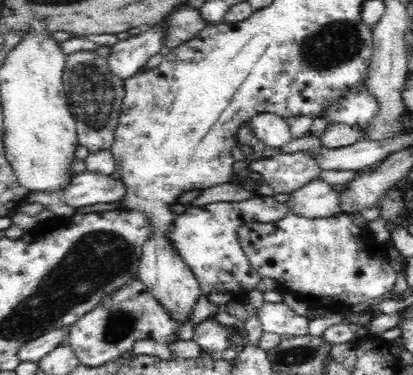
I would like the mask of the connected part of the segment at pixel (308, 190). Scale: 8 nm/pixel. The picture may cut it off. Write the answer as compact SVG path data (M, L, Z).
M314 179L289 194L289 212L308 219L323 219L342 213L339 192L322 179Z

